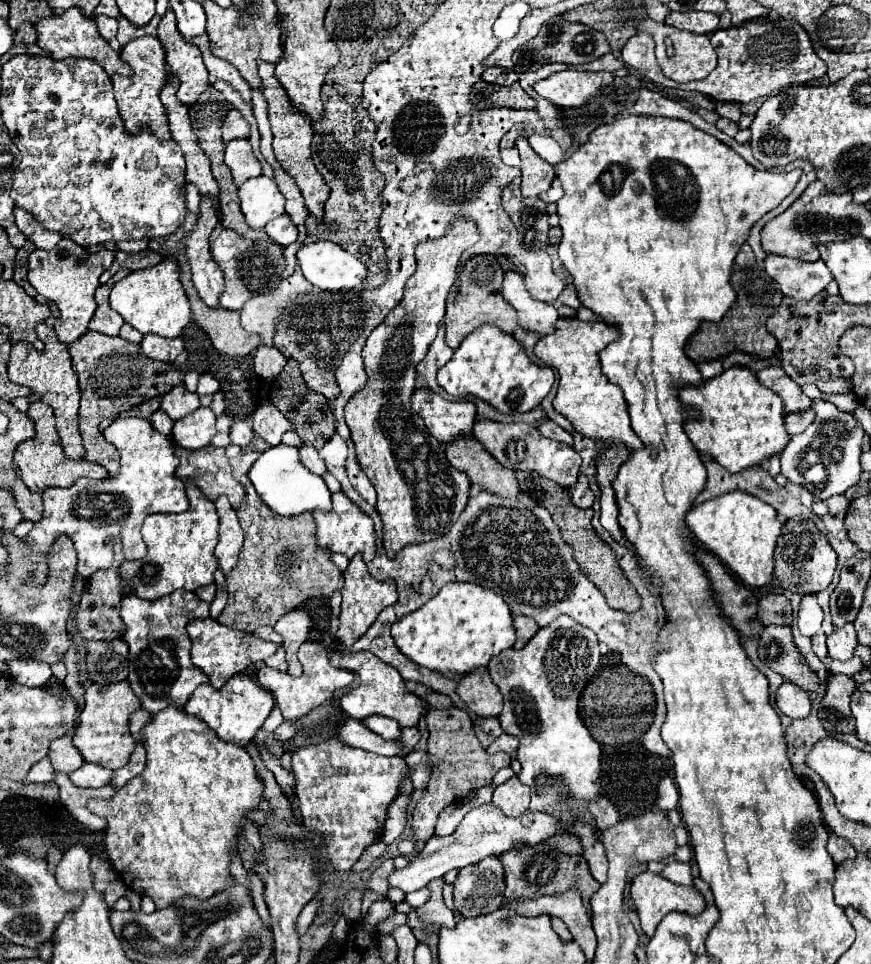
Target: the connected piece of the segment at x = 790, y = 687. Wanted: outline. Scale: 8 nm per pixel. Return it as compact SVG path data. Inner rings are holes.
M784 682L776 692L776 706L790 718L806 718L810 714L810 694L796 684Z

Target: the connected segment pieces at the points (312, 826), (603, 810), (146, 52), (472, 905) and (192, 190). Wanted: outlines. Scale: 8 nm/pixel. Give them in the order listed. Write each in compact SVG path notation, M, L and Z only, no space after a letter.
M336 738L316 746L304 746L294 752L292 770L296 774L296 798L302 822L310 832L322 836L328 854L328 866L338 872L348 872L354 862L364 854L364 850L382 838L388 806L398 796L402 778L410 774L410 768L404 758L384 758L360 748L346 746Z
M598 798L598 802L590 802L588 808L594 814L596 824L598 824L600 830L606 830L606 828L610 828L610 826L620 822L620 816L618 816L616 808L606 798Z
M144 36L120 50L120 56L124 62L130 64L134 74L130 78L124 76L112 76L114 84L114 98L118 104L118 112L124 120L126 132L128 134L138 134L142 128L148 128L158 140L170 140L170 130L168 130L168 120L164 114L164 106L160 102L160 90L166 84L168 70L166 70L166 54L160 46L158 38Z
M484 858L458 872L454 882L454 908L472 918L490 914L504 900L504 870L498 858Z
M186 182L186 206L190 212L198 214L198 204L200 204L200 192L194 184Z

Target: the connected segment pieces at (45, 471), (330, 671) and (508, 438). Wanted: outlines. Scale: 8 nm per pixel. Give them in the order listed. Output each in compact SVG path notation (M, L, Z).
M32 402L28 408L28 416L34 418L36 424L36 436L32 440L22 442L16 448L14 454L14 462L20 466L22 470L22 480L24 484L32 490L32 492L42 492L46 488L58 486L58 488L68 488L72 486L78 478L108 478L108 472L100 466L100 464L92 464L88 460L80 460L80 462L72 462L64 456L62 444L58 440L58 432L54 426L54 416L52 416L52 408L48 404L42 402Z
M307 640L302 646L300 646L297 653L300 664L304 666L304 674L300 678L294 678L294 676L288 676L286 672L280 672L276 668L270 668L270 666L262 666L256 674L256 680L258 684L262 684L264 688L268 688L274 698L276 698L276 704L278 708L282 710L282 716L284 720L296 720L304 714L308 714L310 710L318 708L322 702L326 702L336 690L340 688L346 688L352 680L354 680L354 674L350 670L342 670L342 668L334 668L330 666L330 660L328 660L328 652L326 648L320 644L320 642Z
M478 418L474 422L474 438L486 448L486 452L490 452L504 468L512 468L512 470L526 470L526 472L538 472L540 476L554 480L556 484L560 484L562 488L570 488L576 484L576 476L582 464L580 454L568 446L568 444L560 444L556 440L548 440L546 436L542 436L538 432L536 426L528 426L528 424L498 424L492 420L482 420Z

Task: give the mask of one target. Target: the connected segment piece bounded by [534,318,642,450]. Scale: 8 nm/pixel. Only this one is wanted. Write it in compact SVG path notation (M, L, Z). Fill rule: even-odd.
M558 318L554 332L542 336L534 346L534 354L550 368L560 372L558 394L554 398L554 408L566 416L574 430L590 440L622 442L630 450L642 448L640 438L630 428L628 406L622 396L620 386L610 384L600 370L598 354L604 350L618 332L604 322L582 322L578 318Z

